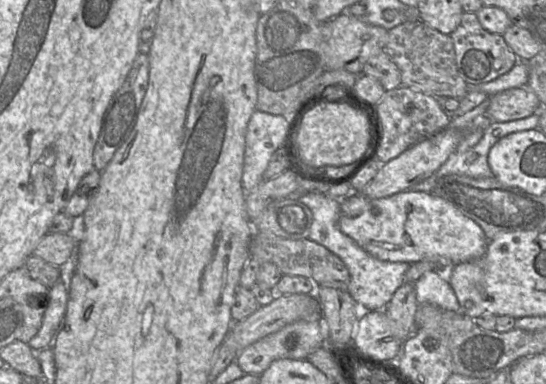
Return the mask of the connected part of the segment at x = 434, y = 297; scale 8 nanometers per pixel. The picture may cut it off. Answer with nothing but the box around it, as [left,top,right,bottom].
[414,271,460,311]

